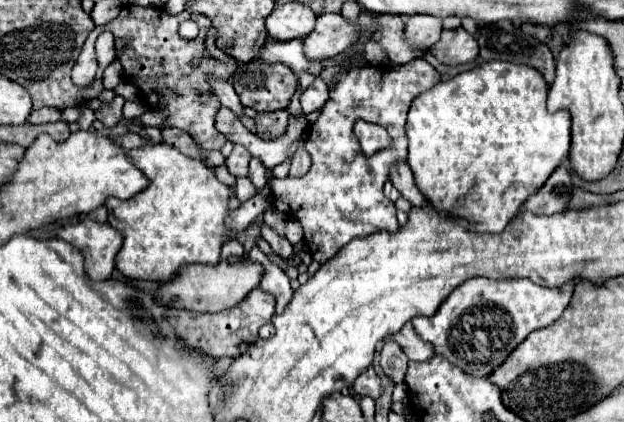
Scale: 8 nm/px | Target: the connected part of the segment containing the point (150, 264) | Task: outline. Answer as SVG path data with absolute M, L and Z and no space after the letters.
M167 143L131 149L127 157L145 173L149 185L127 201L113 197L105 201L109 225L123 235L123 245L115 261L117 271L129 279L167 281L183 265L215 265L229 235L225 217L229 213L227 199L231 189L203 161L191 159Z

